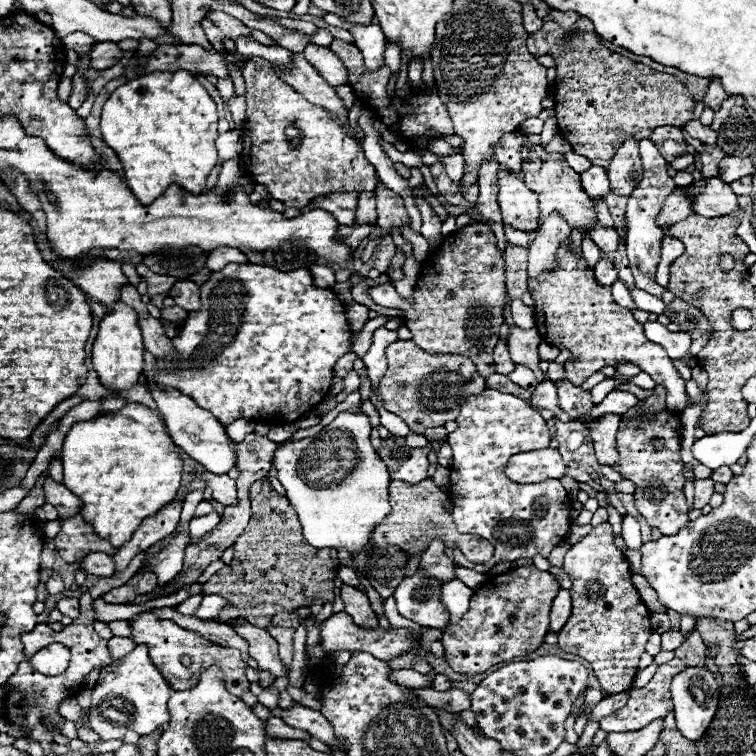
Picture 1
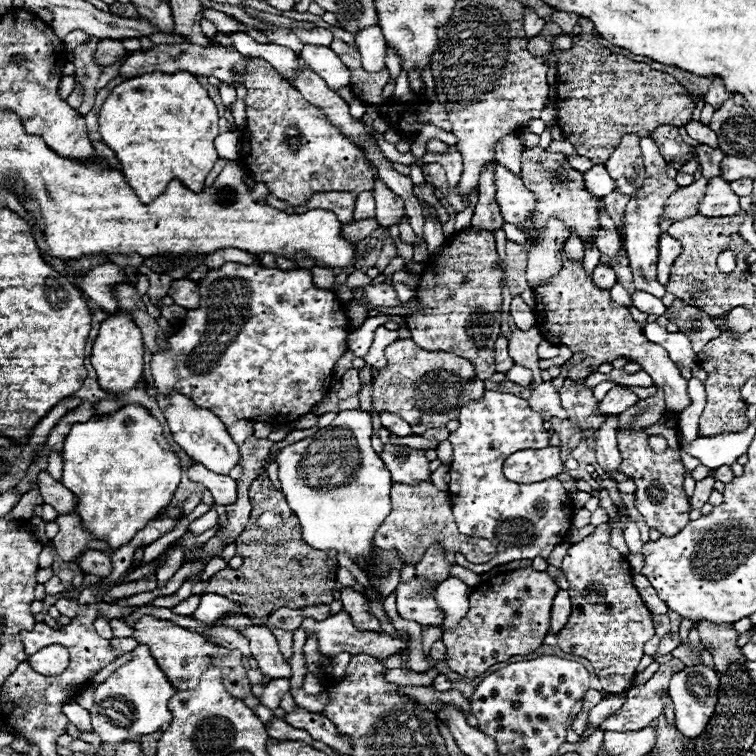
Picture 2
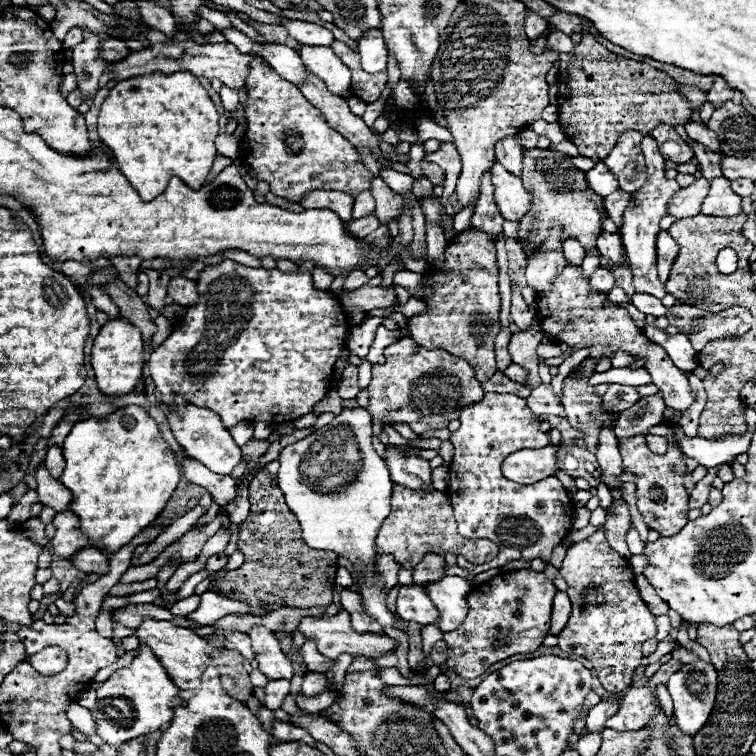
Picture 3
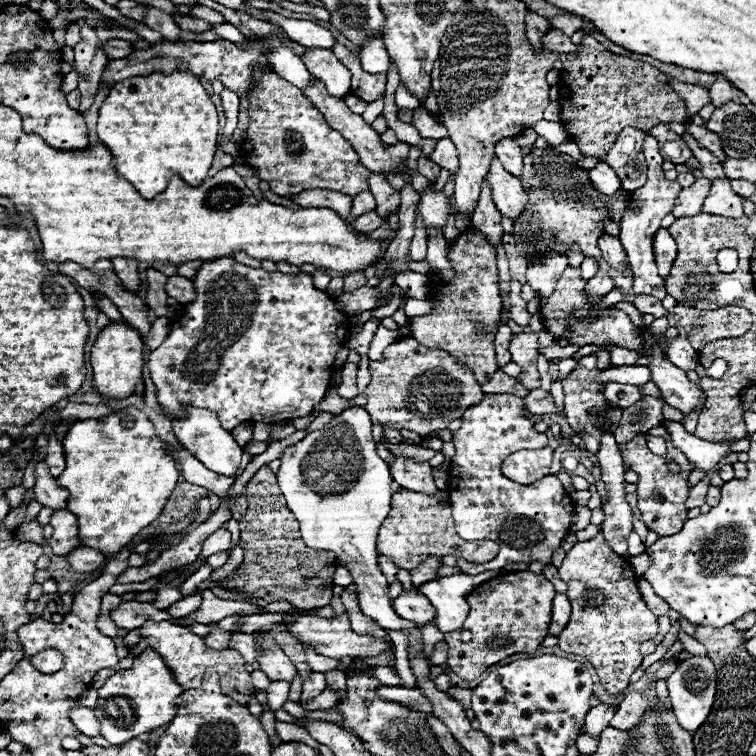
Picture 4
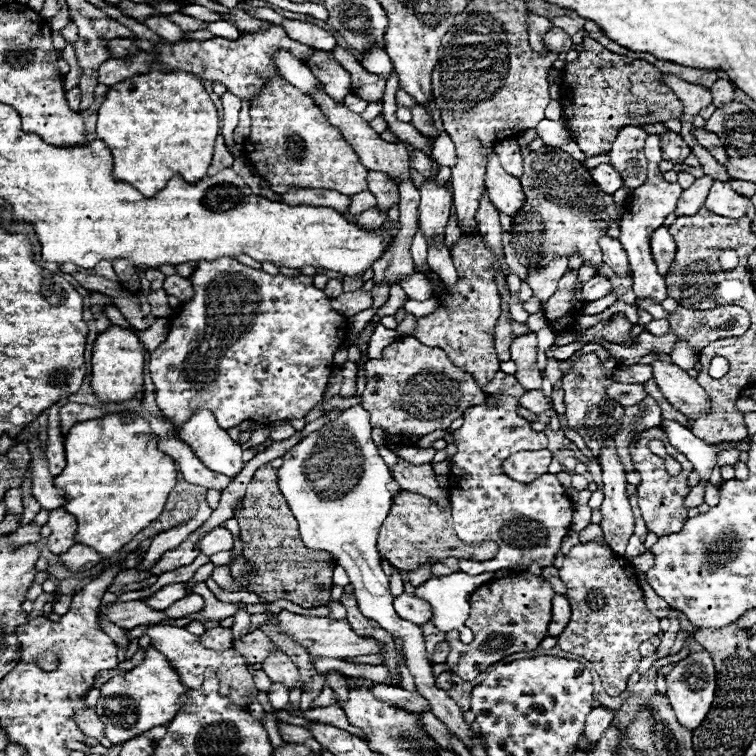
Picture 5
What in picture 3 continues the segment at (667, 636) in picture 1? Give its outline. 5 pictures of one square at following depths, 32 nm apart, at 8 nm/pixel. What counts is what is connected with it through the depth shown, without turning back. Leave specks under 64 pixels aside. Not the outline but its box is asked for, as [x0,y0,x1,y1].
[648,640,676,664]

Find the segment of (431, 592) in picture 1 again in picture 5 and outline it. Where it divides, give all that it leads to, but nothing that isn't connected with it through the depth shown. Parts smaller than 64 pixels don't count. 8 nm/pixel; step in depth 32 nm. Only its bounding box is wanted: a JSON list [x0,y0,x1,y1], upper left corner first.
[394,594,432,624]

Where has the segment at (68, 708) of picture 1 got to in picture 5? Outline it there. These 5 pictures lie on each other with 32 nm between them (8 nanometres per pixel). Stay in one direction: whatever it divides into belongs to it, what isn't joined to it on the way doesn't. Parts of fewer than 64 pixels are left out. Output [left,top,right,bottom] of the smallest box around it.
[76,708,104,738]

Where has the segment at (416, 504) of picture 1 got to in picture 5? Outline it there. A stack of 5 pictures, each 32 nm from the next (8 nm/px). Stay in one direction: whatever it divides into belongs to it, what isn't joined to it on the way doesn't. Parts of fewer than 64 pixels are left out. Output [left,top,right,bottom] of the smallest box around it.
[378,492,498,570]

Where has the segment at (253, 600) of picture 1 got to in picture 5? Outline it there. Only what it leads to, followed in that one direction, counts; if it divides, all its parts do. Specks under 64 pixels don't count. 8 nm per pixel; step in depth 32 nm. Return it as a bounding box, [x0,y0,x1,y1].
[234,464,336,608]

